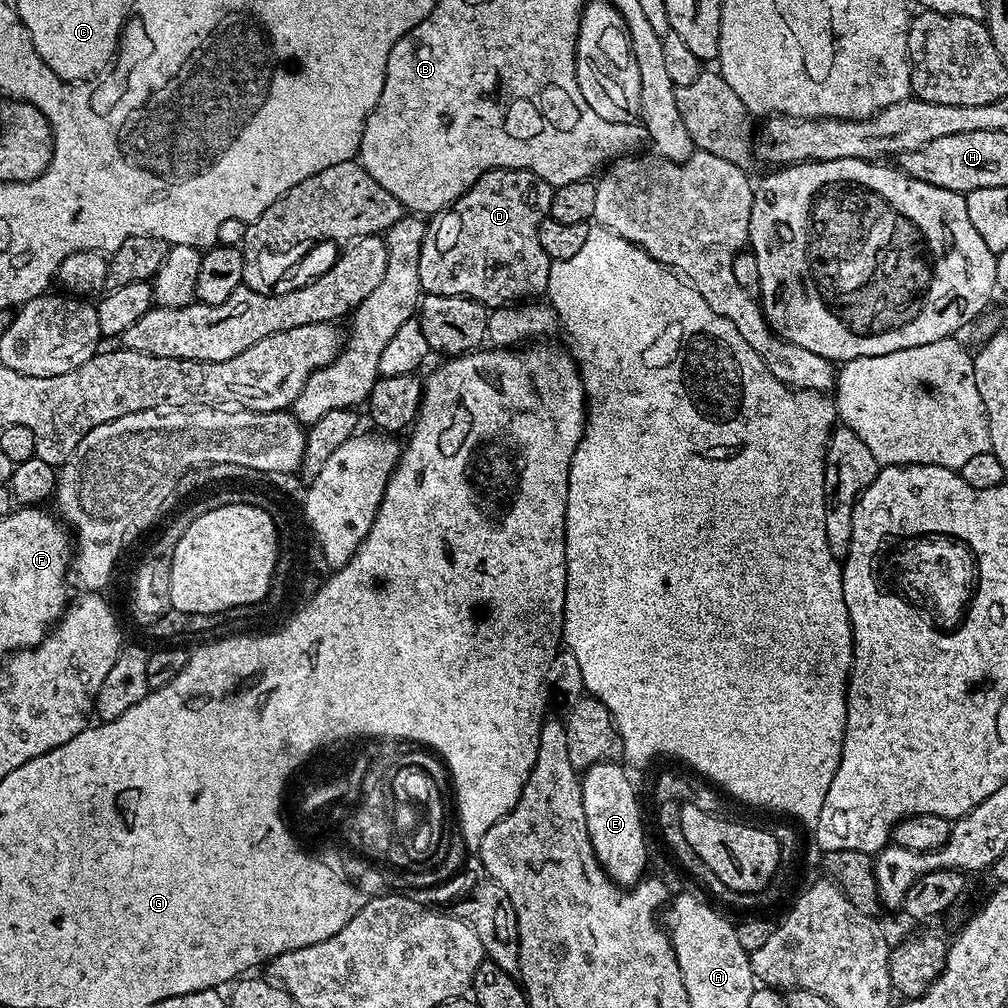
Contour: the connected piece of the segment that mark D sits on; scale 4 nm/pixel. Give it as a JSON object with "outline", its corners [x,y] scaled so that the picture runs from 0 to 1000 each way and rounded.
{"outline":[[[491,167],[482,173],[478,173],[471,179],[460,191],[448,201],[447,206],[441,206],[436,211],[430,222],[426,221],[421,228],[419,236],[419,248],[415,256],[415,276],[418,287],[424,292],[450,292],[451,294],[461,294],[467,298],[483,304],[485,307],[492,307],[496,303],[507,303],[509,300],[519,299],[521,296],[532,296],[535,292],[544,289],[544,273],[546,272],[546,259],[542,248],[538,248],[538,240],[534,240],[534,224],[544,214],[548,191],[550,188],[547,183],[543,183],[534,173],[524,171],[521,167]]]}

